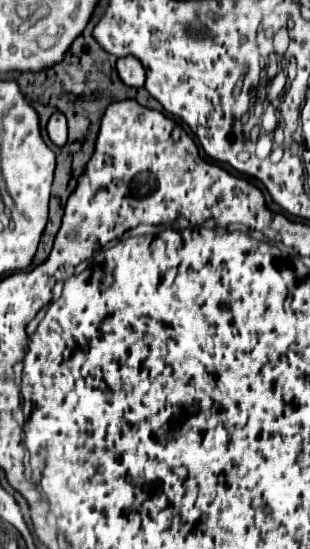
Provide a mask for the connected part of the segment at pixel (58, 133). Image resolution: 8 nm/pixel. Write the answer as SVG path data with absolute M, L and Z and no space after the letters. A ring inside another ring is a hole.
M56 111L50 119L48 119L48 125L46 125L46 131L48 131L48 137L54 145L62 147L66 143L66 135L68 135L68 127L66 127L66 117L64 113Z

